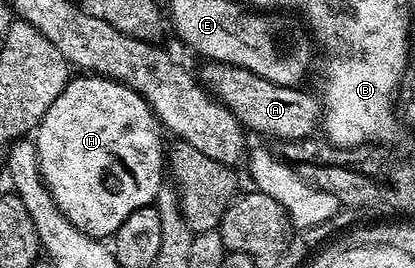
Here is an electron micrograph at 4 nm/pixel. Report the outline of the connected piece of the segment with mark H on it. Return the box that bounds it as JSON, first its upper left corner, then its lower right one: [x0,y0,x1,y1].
[33,74,165,238]

